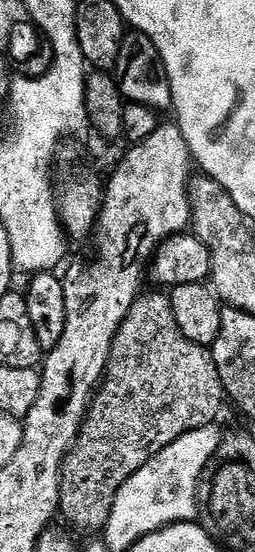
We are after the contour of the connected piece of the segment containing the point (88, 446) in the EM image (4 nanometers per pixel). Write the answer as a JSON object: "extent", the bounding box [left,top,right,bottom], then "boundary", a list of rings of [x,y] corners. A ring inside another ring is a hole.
{"extent":[58,293,224,532],"boundary":[[[165,293],[145,294],[135,298],[115,334],[105,377],[82,421],[78,439],[62,462],[58,508],[61,517],[66,517],[78,530],[102,532],[108,524],[117,493],[142,465],[185,433],[219,421],[224,391],[213,353],[205,346],[192,344],[192,340],[180,332],[180,324],[176,324],[176,316],[172,316],[172,304]]]}

